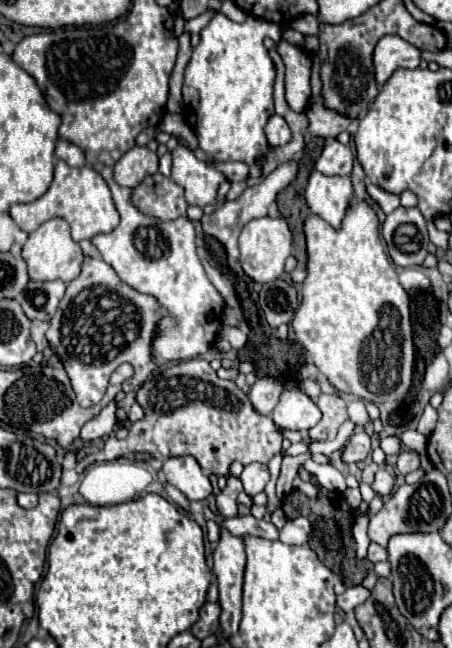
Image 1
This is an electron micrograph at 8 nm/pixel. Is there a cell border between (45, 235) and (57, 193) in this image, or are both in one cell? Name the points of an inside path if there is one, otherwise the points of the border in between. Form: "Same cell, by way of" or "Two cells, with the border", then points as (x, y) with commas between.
Two cells, with the border (29, 234), (36, 231), (45, 221), (60, 217), (69, 223), (73, 241), (80, 243)

